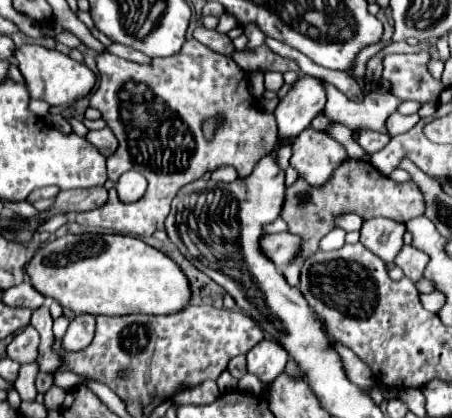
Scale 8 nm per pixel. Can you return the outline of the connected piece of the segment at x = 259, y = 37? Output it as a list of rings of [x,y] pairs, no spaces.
[[[243,25],[243,33],[249,37],[249,49],[255,49],[255,47],[259,47],[259,45],[263,45],[263,39],[265,39],[265,35],[257,29],[257,25]]]

